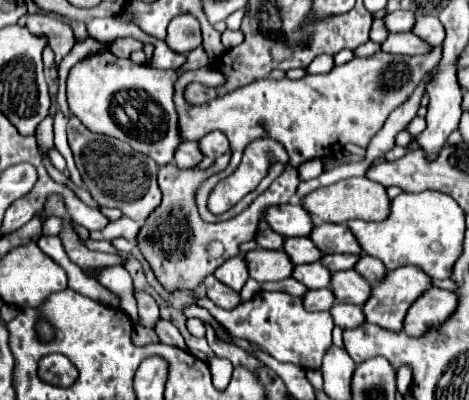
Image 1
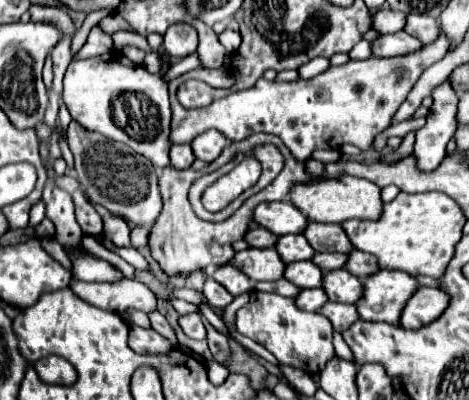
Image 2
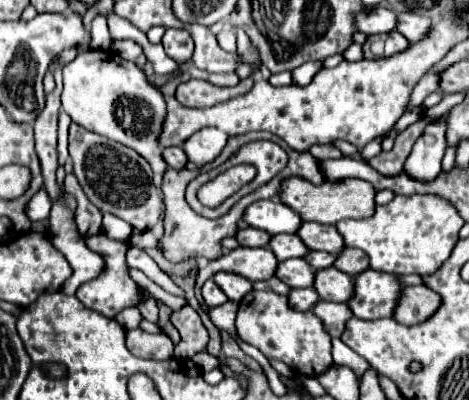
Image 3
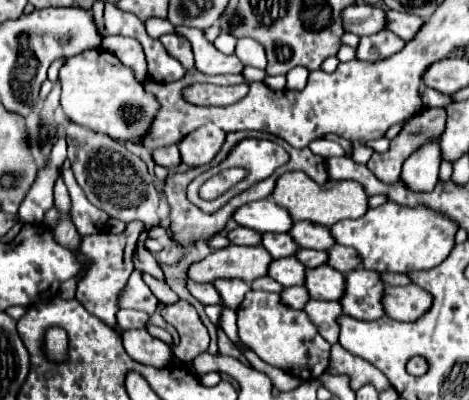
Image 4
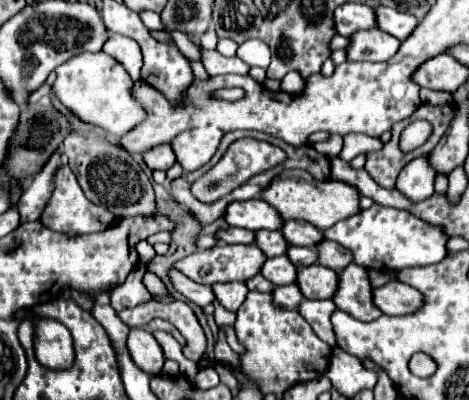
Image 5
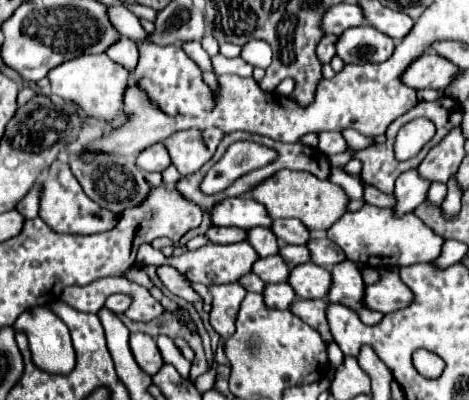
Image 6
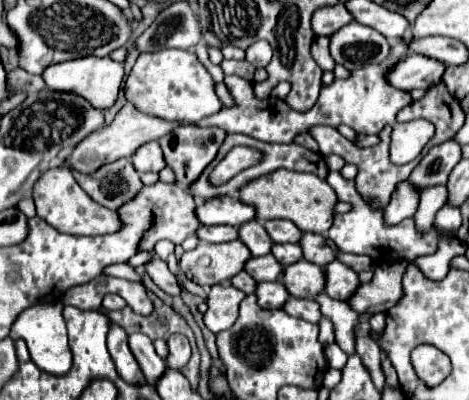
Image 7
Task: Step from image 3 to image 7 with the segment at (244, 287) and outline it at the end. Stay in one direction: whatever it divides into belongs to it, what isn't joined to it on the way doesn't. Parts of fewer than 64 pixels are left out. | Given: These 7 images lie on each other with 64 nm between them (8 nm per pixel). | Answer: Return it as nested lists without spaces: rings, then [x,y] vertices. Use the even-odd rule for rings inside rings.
[[[216,284],[210,288],[208,312],[204,314],[204,324],[214,332],[232,328],[238,318],[238,304],[244,300],[244,292],[232,284]]]

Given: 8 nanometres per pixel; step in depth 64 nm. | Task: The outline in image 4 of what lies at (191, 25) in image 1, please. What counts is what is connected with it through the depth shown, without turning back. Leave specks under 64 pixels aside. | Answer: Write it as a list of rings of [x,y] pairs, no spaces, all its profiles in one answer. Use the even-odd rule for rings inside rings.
[[[164,34],[164,36],[160,36],[160,42],[164,44],[164,48],[166,48],[166,52],[170,56],[180,60],[180,64],[184,68],[194,68],[192,48],[190,48],[190,42],[184,36],[180,36],[180,34]]]

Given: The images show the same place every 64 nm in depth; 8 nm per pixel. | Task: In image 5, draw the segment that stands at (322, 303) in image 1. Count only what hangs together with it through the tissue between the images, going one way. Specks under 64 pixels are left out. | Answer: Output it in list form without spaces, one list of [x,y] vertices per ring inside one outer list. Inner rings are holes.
[[[288,284],[288,286],[276,286],[274,292],[274,304],[276,306],[282,306],[282,308],[288,308],[288,310],[296,310],[302,302],[302,292],[300,288],[296,288],[296,284]]]

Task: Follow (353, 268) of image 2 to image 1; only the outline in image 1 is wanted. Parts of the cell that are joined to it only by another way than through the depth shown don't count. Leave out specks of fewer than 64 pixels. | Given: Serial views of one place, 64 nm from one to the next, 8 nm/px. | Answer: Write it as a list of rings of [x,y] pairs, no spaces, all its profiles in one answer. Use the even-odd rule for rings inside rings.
[[[362,254],[360,264],[356,264],[354,270],[360,272],[372,286],[380,284],[380,280],[384,280],[384,276],[386,276],[386,272],[388,272],[386,266],[384,266],[380,260],[376,260],[376,258],[372,258],[372,256],[366,256],[366,254]]]

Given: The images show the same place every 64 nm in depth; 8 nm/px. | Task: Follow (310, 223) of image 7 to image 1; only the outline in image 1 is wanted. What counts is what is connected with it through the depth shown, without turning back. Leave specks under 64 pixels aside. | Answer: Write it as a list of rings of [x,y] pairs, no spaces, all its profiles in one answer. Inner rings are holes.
[[[366,176],[348,178],[326,188],[318,188],[302,200],[302,206],[320,222],[332,222],[332,224],[342,224],[354,218],[380,222],[380,220],[386,220],[390,214],[390,198],[386,194],[386,188]]]

